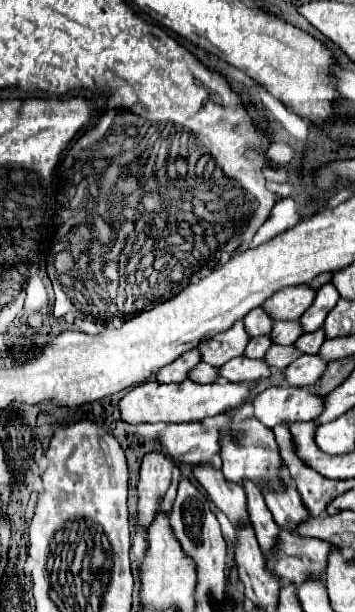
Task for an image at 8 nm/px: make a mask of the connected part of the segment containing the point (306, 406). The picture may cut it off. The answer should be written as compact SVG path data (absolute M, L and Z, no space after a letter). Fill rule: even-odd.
M270 386L258 394L254 404L254 416L268 428L274 428L280 422L298 422L314 420L324 408L324 396L310 388L292 388L292 386Z

